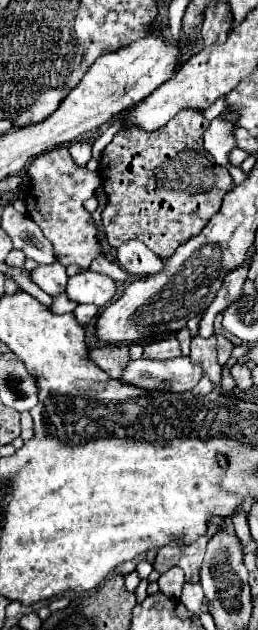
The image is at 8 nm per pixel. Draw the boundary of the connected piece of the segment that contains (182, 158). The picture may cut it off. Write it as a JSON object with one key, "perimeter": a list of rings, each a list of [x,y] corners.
{"perimeter":[[[187,108],[155,132],[129,126],[115,134],[97,168],[107,194],[103,230],[111,248],[137,238],[165,260],[181,244],[197,236],[221,208],[223,196],[233,190],[233,180],[203,146],[207,126],[209,122],[199,110]]]}

